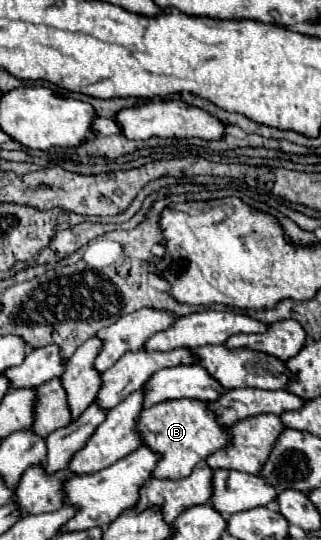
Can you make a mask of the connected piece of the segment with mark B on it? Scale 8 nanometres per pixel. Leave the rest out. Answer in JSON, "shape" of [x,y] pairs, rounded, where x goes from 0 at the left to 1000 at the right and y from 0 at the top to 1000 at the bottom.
{"shape":[[[567,737],[480,748],[442,763],[430,793],[455,826],[474,826],[474,833],[511,833],[511,848],[498,852],[498,863],[486,863],[480,885],[579,885],[617,856],[723,822],[710,789],[685,785],[654,744],[629,741]]]}

